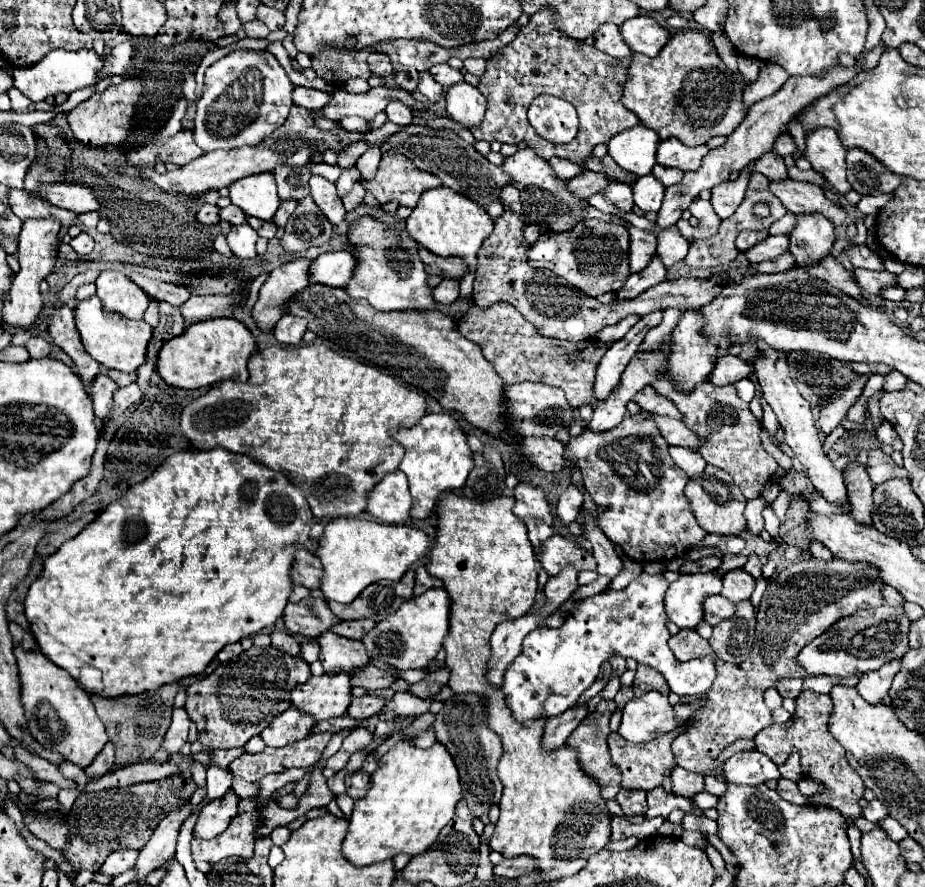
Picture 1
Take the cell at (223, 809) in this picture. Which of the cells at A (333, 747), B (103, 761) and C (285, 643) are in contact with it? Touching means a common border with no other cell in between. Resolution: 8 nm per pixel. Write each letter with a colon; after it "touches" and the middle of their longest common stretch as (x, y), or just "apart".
A: apart
B: apart
C: apart

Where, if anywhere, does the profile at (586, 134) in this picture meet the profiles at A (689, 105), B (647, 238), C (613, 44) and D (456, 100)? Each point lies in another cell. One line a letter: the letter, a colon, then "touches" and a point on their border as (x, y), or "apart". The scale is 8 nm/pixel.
A: touches (622, 94)
B: apart
C: touches (610, 55)
D: touches (485, 107)

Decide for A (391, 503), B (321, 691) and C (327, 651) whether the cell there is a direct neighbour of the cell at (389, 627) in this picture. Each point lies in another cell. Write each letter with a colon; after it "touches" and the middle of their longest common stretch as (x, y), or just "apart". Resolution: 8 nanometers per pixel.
A: apart
B: apart
C: touches (365, 649)

